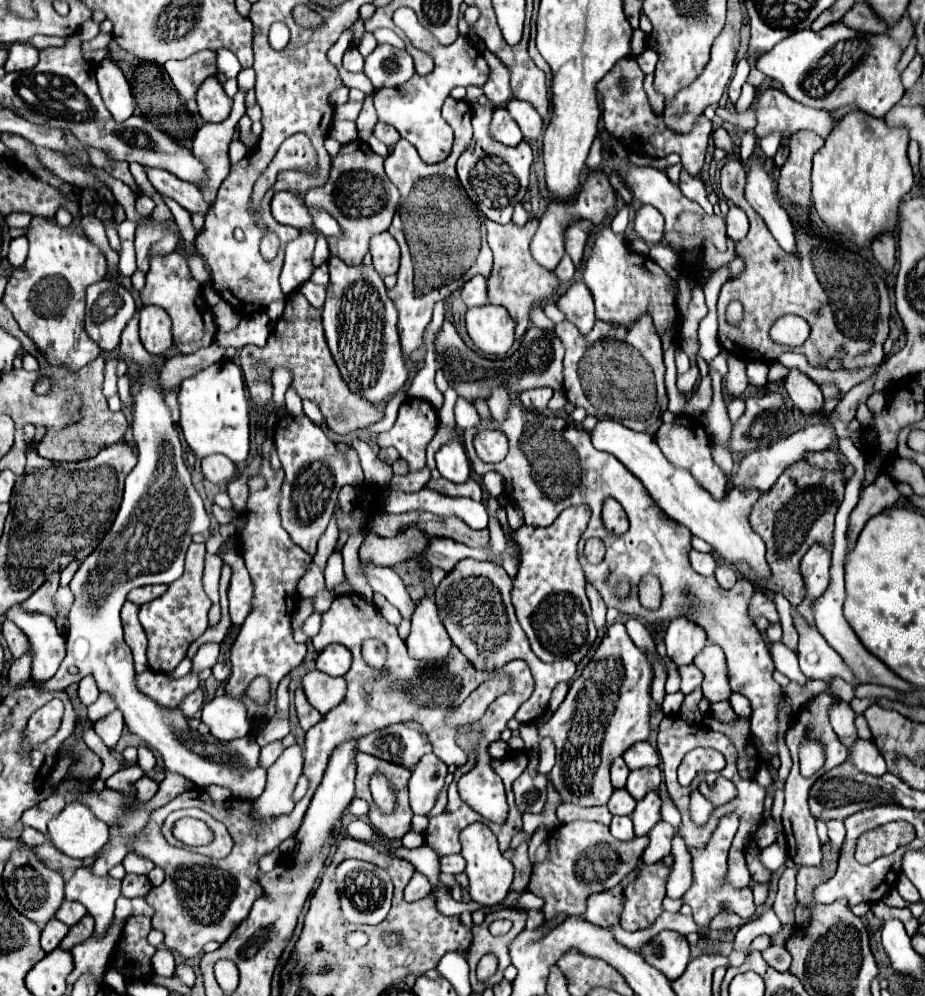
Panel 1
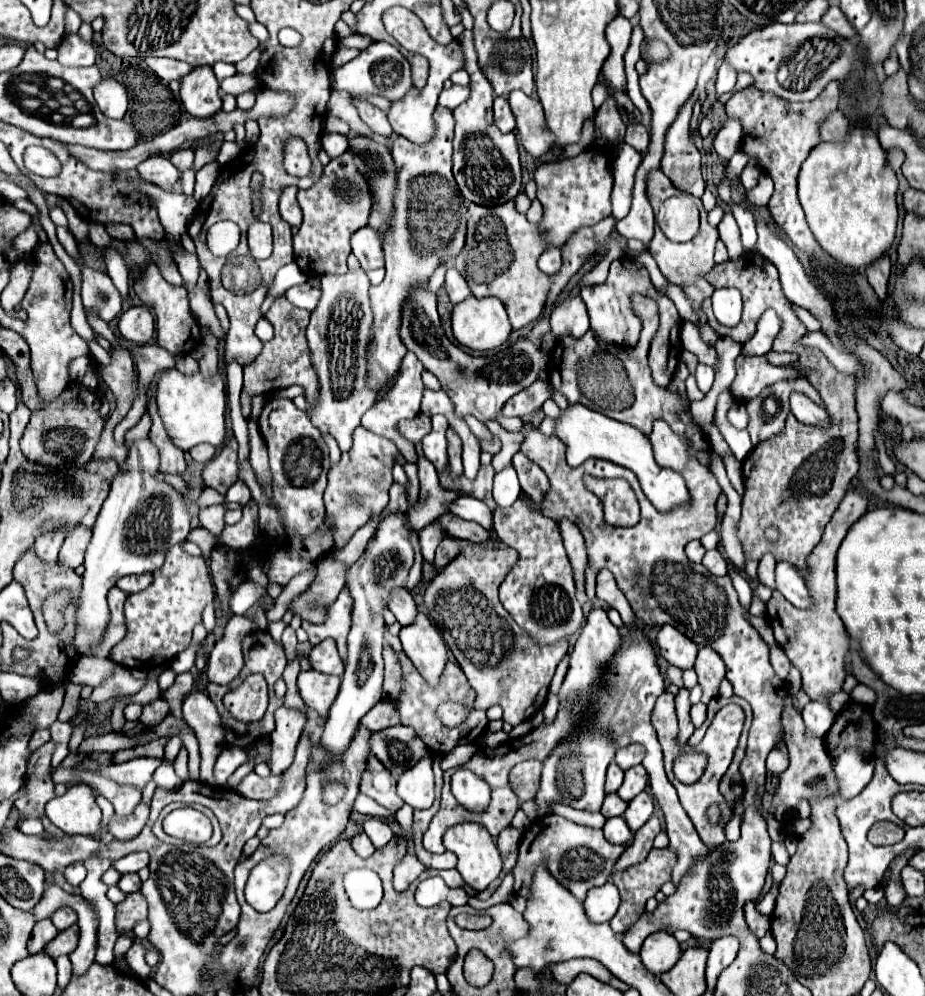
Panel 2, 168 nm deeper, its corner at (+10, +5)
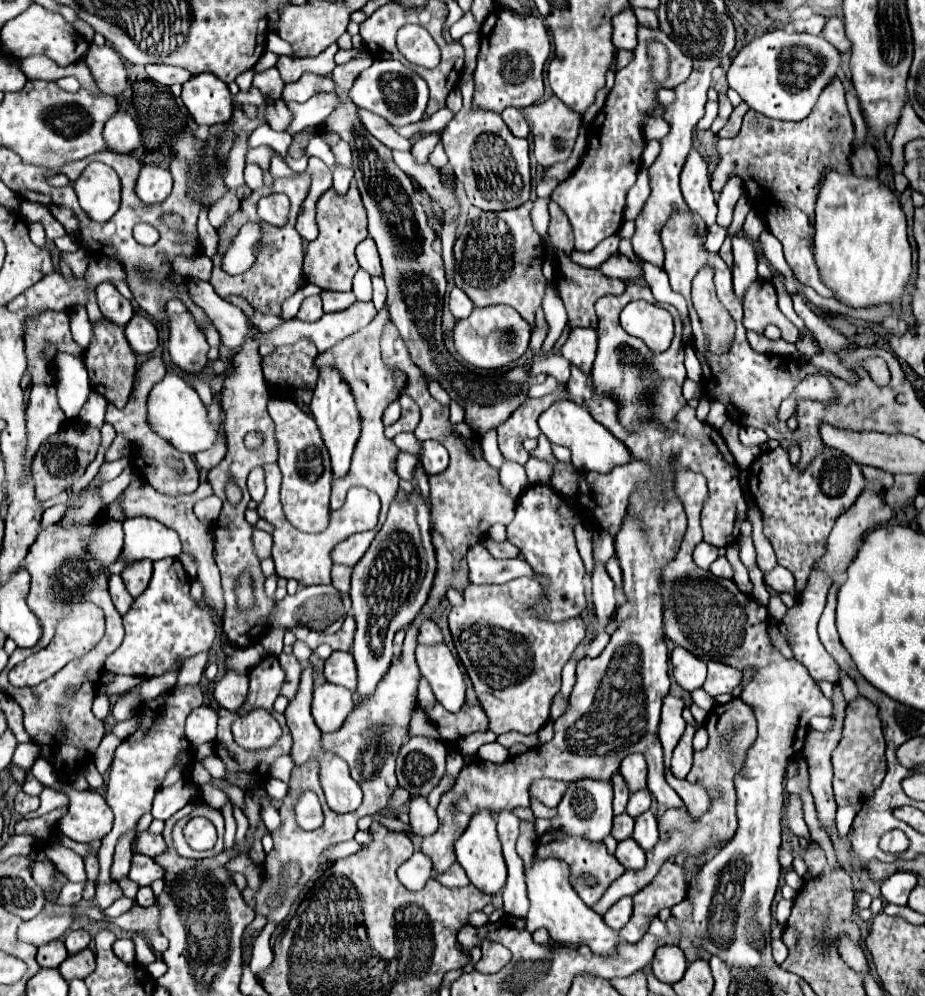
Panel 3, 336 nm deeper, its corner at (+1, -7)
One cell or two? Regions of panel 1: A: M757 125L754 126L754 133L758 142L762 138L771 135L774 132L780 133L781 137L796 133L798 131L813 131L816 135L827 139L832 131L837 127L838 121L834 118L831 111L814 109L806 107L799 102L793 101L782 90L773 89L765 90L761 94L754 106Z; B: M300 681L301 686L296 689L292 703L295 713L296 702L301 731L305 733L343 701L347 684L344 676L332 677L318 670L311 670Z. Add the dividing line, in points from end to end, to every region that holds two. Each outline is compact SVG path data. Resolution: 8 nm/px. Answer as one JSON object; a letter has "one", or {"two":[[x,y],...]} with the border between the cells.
{"A":"one","B":{"two":[[301,685],[307,700],[323,715]]}}

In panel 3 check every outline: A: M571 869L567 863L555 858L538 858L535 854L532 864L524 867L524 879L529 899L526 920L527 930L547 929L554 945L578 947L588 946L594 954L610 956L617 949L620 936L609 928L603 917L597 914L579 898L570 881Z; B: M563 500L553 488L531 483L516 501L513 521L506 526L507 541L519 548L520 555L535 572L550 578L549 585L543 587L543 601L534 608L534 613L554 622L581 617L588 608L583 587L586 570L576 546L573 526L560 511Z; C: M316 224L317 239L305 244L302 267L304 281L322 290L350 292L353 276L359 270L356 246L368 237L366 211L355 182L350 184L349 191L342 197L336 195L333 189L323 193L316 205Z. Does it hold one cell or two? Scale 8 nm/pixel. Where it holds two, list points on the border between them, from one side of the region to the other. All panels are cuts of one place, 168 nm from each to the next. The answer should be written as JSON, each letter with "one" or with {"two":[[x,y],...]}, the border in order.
{"A":"one","B":"one","C":"one"}

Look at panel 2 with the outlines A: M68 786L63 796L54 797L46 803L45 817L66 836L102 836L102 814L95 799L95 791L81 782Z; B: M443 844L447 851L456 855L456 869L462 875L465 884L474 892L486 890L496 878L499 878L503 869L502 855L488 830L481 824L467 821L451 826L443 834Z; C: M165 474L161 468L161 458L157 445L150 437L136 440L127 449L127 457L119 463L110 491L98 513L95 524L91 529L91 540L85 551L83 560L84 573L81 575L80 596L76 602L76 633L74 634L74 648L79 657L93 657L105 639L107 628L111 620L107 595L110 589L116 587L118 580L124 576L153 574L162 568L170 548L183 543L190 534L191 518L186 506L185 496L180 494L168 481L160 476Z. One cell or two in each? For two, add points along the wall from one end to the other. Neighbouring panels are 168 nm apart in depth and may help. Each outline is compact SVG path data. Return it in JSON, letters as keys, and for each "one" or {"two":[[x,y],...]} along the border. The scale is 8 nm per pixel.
{"A":"one","B":"one","C":"one"}

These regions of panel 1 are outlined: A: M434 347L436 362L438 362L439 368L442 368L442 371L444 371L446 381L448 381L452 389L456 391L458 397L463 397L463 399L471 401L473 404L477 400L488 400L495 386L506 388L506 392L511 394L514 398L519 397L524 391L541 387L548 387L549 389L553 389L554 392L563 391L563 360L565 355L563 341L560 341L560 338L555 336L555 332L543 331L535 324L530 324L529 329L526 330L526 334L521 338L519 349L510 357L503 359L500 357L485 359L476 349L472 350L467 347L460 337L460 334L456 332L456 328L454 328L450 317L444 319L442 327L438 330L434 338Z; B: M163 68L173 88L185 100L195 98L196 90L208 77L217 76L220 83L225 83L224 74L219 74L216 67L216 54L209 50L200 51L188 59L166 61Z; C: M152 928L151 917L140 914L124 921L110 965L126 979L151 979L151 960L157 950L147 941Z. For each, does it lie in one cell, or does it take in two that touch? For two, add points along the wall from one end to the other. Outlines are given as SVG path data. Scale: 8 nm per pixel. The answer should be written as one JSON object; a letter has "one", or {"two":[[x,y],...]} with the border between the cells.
{"A":"one","B":"one","C":"one"}

